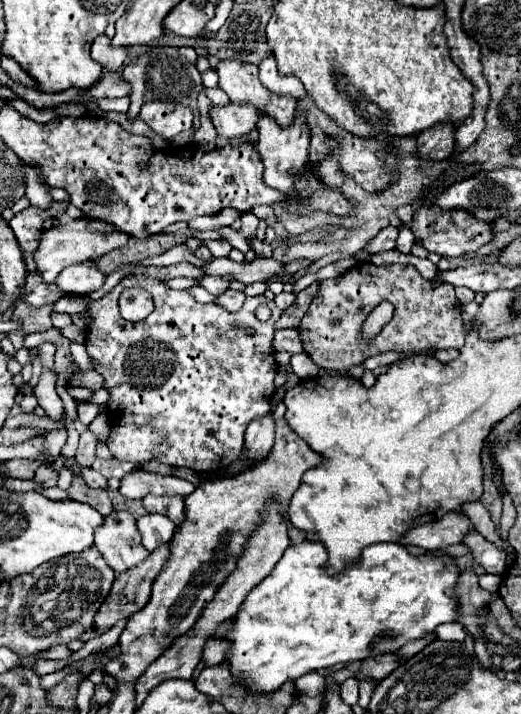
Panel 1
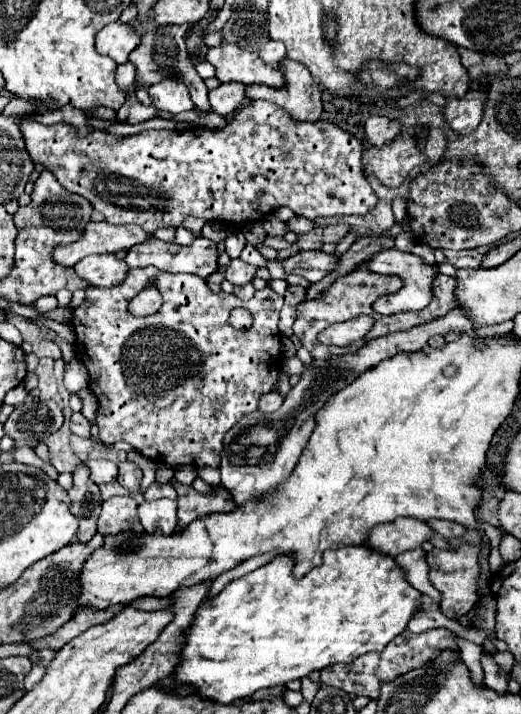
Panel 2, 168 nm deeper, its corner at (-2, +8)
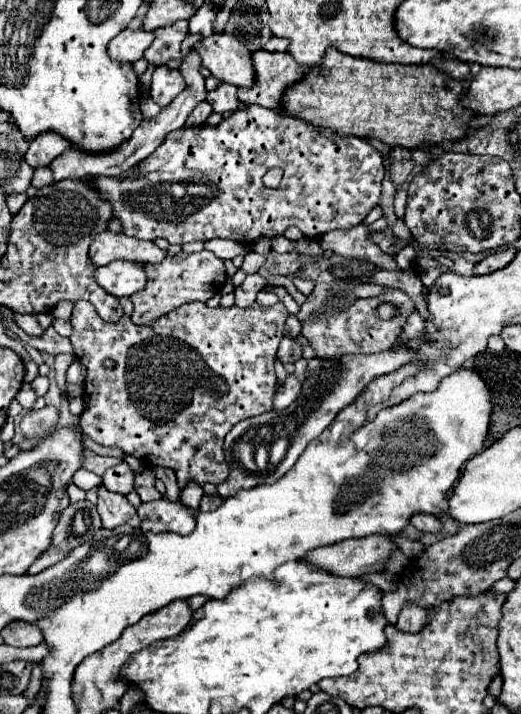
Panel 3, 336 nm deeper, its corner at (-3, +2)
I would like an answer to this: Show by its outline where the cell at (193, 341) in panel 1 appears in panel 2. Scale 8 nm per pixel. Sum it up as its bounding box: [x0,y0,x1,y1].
[71,267,283,467]

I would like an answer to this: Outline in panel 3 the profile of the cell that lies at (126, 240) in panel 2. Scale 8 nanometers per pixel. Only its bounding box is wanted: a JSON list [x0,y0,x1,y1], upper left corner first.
[90,231,166,265]

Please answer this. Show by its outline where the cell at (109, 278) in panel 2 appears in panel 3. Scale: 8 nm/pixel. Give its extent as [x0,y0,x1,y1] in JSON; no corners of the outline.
[96,261,146,297]

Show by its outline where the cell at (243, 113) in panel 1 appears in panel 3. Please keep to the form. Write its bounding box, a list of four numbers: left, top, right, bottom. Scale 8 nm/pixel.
[206,83,238,113]

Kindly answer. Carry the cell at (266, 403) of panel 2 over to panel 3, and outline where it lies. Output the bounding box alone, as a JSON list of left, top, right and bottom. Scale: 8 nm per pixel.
[274,373,302,409]

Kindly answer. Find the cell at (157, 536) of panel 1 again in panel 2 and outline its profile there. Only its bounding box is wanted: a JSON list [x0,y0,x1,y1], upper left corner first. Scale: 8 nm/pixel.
[139,499,177,535]

